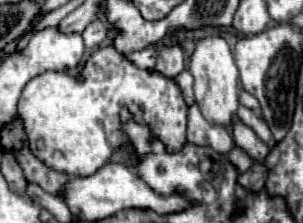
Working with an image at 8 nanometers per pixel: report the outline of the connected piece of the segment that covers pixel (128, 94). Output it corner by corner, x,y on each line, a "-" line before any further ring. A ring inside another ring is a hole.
111,45
99,47
91,53
87,63
83,65
79,75
67,75
57,71
45,71
37,77
33,77
19,99
17,113
21,115
27,135
29,135
29,147
31,151
49,167
67,173
69,177
89,177
95,175
103,165
109,163
111,155
117,149
125,149
129,153
135,153
127,133
121,125
121,111
127,109
131,117
137,123
143,123
151,129
153,139
159,139
169,153
177,153
185,147
185,129
187,129
187,103
183,99
183,93
175,79
161,75
153,69
139,69
135,67
127,57
119,55

